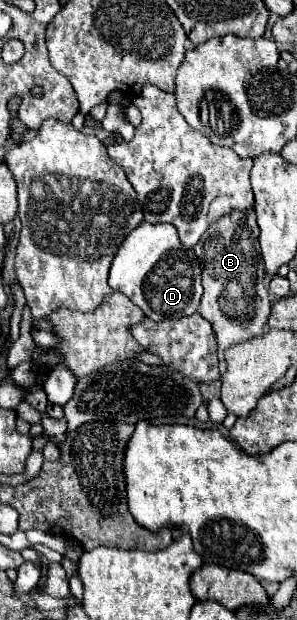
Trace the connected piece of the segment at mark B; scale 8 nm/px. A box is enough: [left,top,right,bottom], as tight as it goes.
[192,209,270,355]

